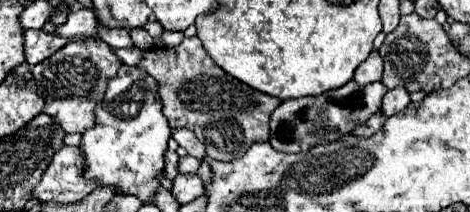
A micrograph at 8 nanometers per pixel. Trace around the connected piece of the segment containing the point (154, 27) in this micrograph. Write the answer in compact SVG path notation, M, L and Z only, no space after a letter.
M147 22L143 28L149 32L149 34L154 38L155 46L157 48L163 48L163 42L161 40L161 34L164 31L164 28L159 24L159 22Z

